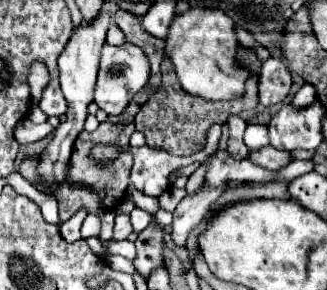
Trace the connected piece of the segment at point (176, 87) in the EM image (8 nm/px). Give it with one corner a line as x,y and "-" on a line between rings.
248,49
240,51
240,61
242,65
246,65
252,71
252,77
246,81
246,95
234,101
204,101
200,97
192,97
188,95
182,85
176,81
174,75
174,65
168,57
164,57
162,61
162,83
158,87
156,93
152,93
152,97
140,107
138,115
136,115
136,131
144,133
146,137
146,145
154,147
154,149
164,149
170,151
170,155
192,155
194,151
198,151
198,147
202,147
202,143
206,141
206,131
214,125
214,123
226,123
226,119
230,115
238,115
244,121
250,121
256,117
256,105
258,105
258,69
260,69
260,61
256,59
256,55

